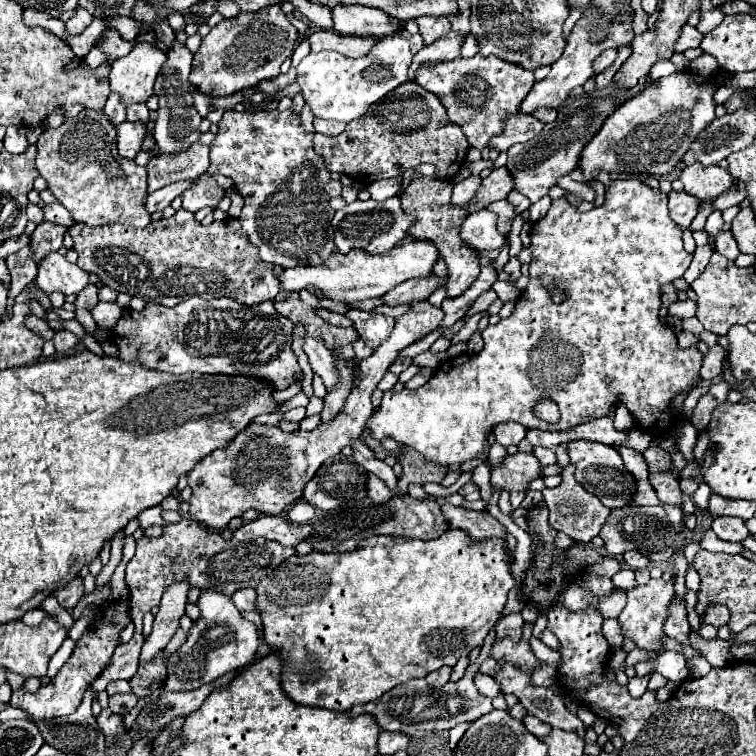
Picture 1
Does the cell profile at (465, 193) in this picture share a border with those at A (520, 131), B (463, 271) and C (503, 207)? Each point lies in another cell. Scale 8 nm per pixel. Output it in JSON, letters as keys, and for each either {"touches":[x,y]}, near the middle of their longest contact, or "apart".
{"A":"apart","B":{"touches":[452,202]},"C":"apart"}

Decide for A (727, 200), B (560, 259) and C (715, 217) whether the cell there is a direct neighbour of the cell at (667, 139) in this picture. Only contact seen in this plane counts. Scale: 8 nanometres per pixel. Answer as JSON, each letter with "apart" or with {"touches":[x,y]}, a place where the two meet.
{"A":"apart","B":{"touches":[624,175]},"C":"apart"}

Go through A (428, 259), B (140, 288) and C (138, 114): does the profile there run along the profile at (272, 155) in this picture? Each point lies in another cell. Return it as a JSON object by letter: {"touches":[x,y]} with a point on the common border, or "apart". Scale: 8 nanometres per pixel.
{"A":{"touches":[309,263]},"B":{"touches":[256,246]},"C":"apart"}

